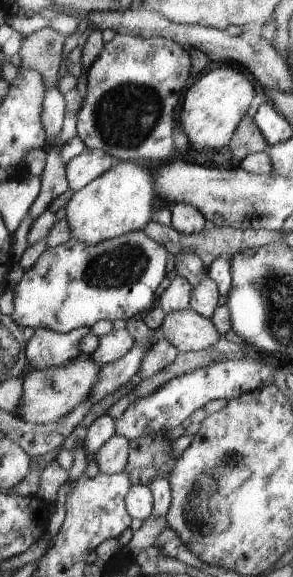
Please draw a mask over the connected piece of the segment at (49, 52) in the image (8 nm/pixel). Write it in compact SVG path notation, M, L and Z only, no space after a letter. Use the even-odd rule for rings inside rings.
M46 27L25 37L19 55L19 67L33 68L44 76L47 89L58 86L60 65L62 65L62 49L68 39L67 35Z

